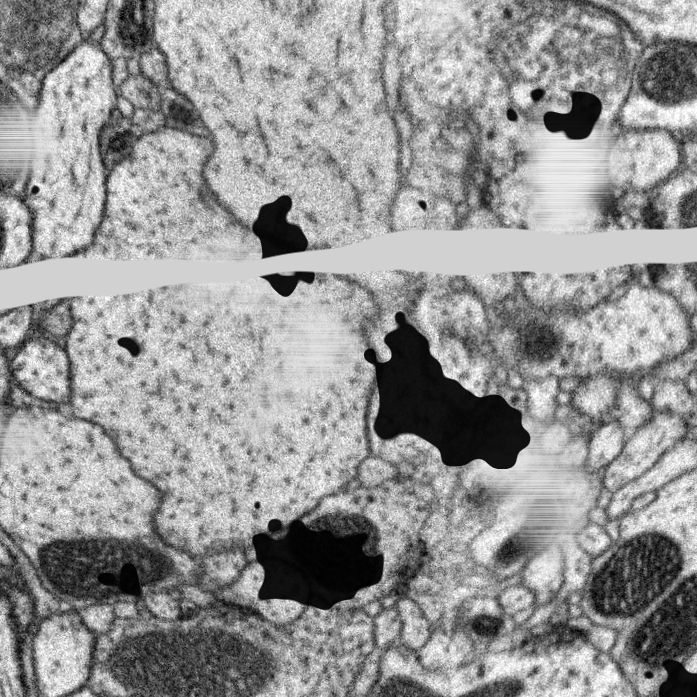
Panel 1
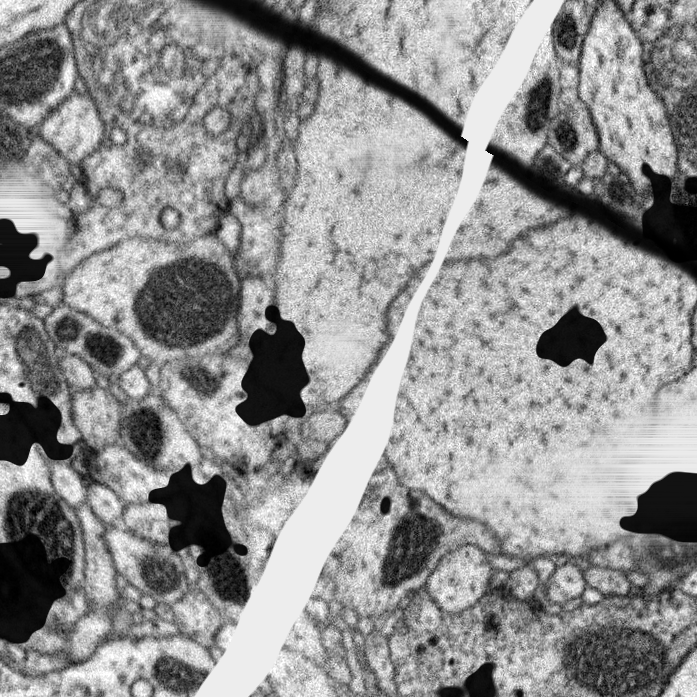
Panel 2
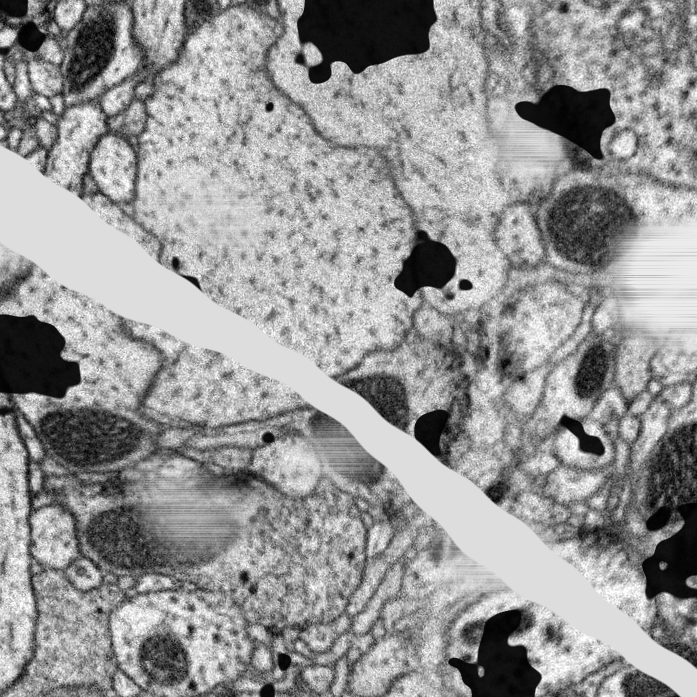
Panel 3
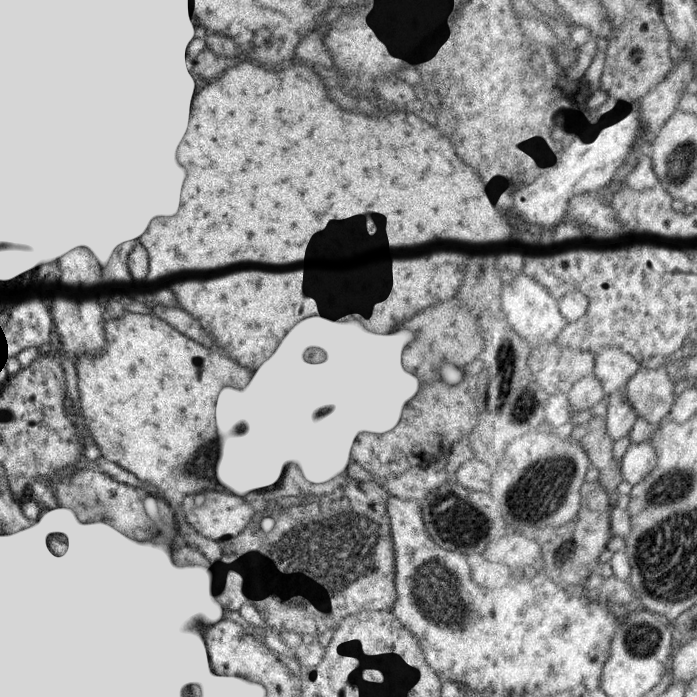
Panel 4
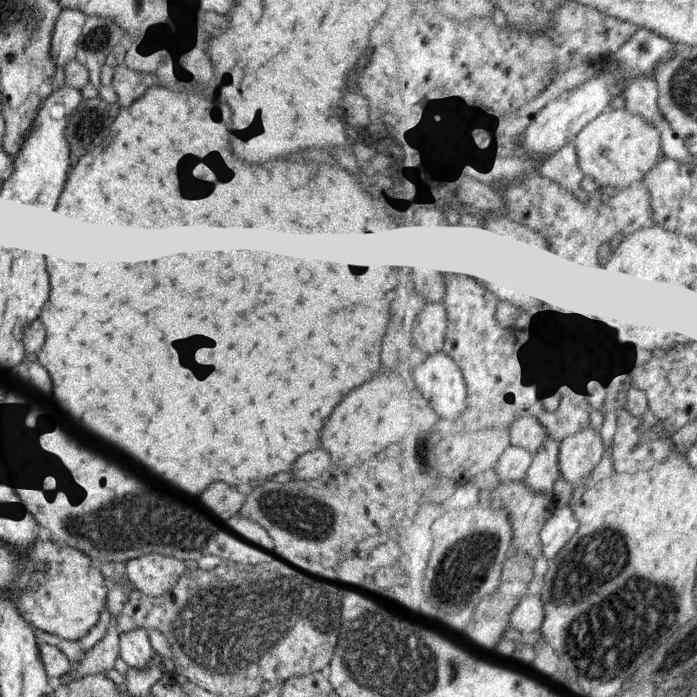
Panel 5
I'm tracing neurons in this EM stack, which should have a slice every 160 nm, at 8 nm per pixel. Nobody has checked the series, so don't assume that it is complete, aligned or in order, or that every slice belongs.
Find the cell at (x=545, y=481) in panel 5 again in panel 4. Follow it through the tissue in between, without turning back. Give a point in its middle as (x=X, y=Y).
(x=622, y=416)

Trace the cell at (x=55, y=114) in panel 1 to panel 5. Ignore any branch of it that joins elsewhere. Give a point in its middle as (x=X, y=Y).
(x=9, y=291)

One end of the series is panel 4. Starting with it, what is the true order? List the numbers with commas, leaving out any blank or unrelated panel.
4, 5, 1, 3, 2

